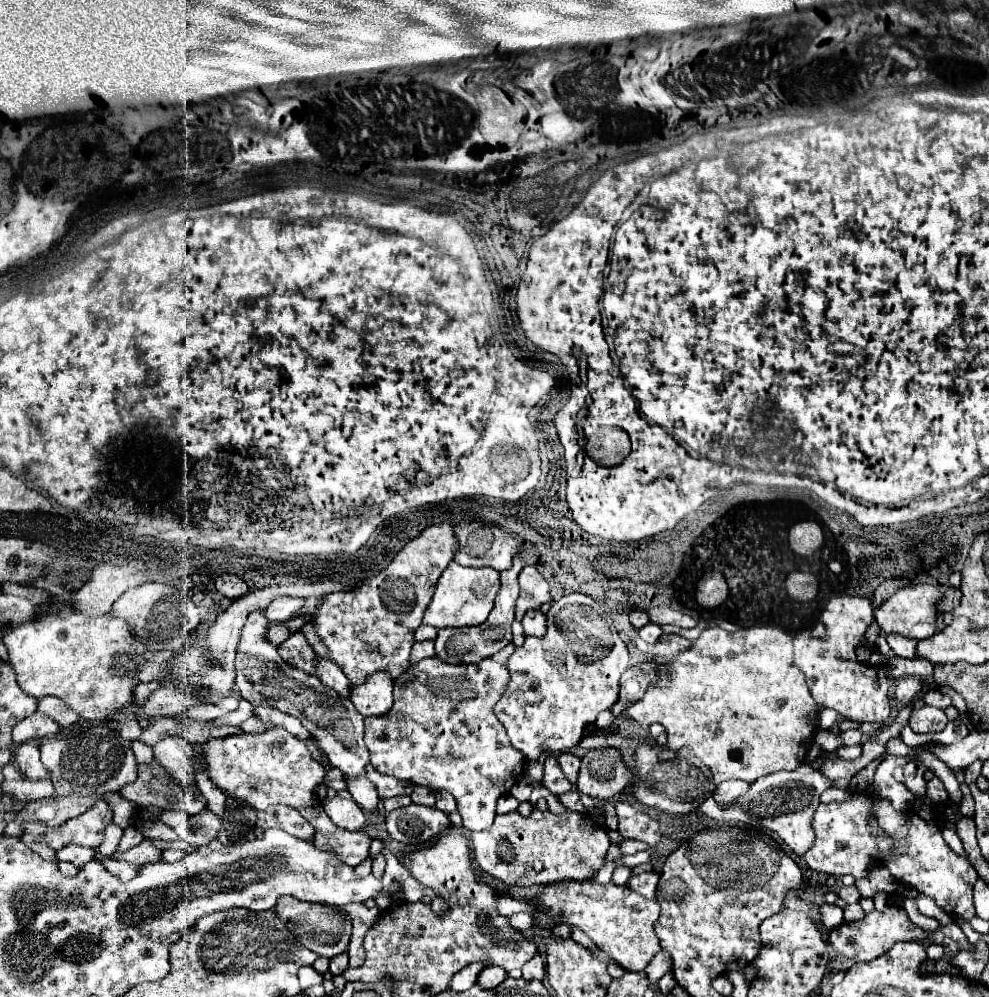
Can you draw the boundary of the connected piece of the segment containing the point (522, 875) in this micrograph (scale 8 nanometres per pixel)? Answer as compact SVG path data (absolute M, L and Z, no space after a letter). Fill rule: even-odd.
M537 807L527 817L519 811L497 815L491 829L471 833L471 839L479 867L495 879L519 887L545 885L557 879L589 879L605 865L611 845L607 831L589 815L571 811L557 815L549 809L539 811ZM535 861L543 863L541 871L533 869Z

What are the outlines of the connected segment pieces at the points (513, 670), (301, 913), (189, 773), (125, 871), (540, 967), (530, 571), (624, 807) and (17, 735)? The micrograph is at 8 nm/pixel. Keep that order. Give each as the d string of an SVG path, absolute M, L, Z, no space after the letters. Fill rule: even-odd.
M571 593L553 603L547 613L545 637L525 637L525 643L517 647L507 661L511 679L505 695L495 705L495 715L505 725L511 745L519 749L529 763L533 763L543 749L561 753L575 747L581 741L585 727L591 725L601 711L611 709L619 699L619 679L627 671L619 669L623 659L625 657L619 657L619 633L595 599Z
M287 895L277 901L277 905L273 907L273 911L275 911L275 915L285 923L285 927L287 927L293 935L297 935L299 941L301 941L307 949L315 951L317 955L331 959L331 957L339 955L339 953L347 951L347 947L349 947L349 935L351 935L351 921L347 921L345 915L343 915L345 921L335 921L335 917L339 919L341 913L335 913L335 911L331 911L331 909L325 911L323 905L307 903L307 901L297 901L295 897L287 897ZM315 907L317 907L317 921L315 921Z
M165 735L155 745L155 759L169 771L173 779L177 779L187 791L193 791L195 773L193 765L189 761L191 747L183 737L177 735Z
M103 857L101 863L105 865L105 869L107 869L109 873L113 873L115 877L119 877L121 881L129 881L131 875L135 875L135 871L139 871L139 867L131 867L131 865L127 865L127 863L115 861L115 859L111 859L111 857Z
M537 953L531 961L527 961L523 965L523 979L527 979L527 981L533 981L533 979L543 981L543 977L545 977L545 965L543 965L541 955Z
M525 565L523 567L523 571L519 575L519 585L521 585L521 595L517 599L515 619L521 621L527 611L539 609L543 603L551 601L551 597L549 597L549 583L531 565Z
M617 801L615 811L619 819L617 830L625 839L639 839L646 841L650 847L656 847L663 837L659 823L637 807Z
M37 711L13 727L13 743L19 745L19 743L25 743L29 739L51 737L57 731L59 731L59 725L53 719L49 719Z

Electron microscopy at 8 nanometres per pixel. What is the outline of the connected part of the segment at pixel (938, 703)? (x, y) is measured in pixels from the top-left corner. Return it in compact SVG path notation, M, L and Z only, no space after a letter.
M931 689L931 691L927 691L927 693L923 695L923 701L925 701L927 705L939 707L939 709L945 709L945 707L951 705L951 697L945 695L945 693L941 693L939 689Z

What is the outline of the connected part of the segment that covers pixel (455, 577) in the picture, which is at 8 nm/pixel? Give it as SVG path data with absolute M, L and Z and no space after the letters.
M455 561L449 563L449 567L443 571L443 575L437 581L435 587L435 595L431 605L425 611L423 623L443 629L443 627L469 627L469 625L479 625L483 623L489 613L491 613L491 605L497 597L499 591L499 573L491 567L463 567Z

